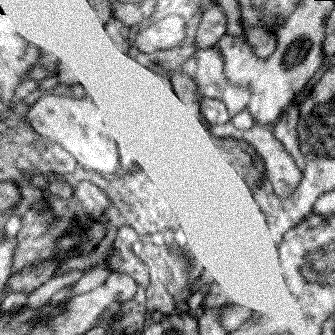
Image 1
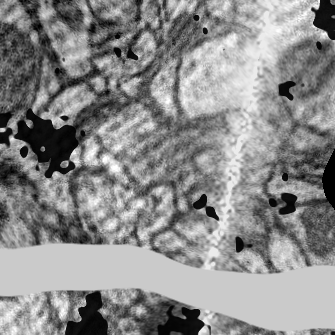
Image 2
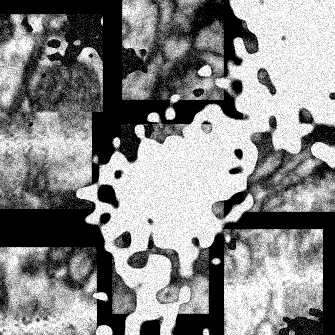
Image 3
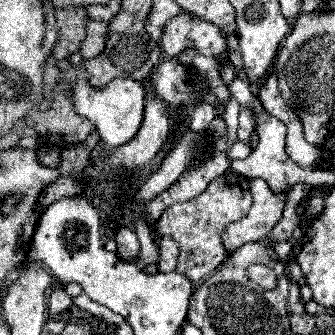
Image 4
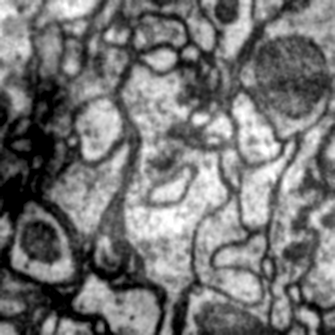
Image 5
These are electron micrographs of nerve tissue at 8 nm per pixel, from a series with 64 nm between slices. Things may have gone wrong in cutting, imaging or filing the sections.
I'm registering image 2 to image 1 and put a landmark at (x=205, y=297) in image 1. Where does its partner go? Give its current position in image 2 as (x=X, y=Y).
(x=65, y=223)

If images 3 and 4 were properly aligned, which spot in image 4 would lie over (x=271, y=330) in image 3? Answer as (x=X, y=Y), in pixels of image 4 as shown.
(x=189, y=329)

